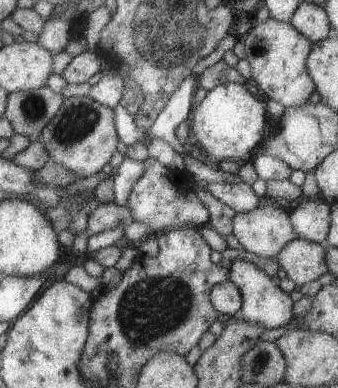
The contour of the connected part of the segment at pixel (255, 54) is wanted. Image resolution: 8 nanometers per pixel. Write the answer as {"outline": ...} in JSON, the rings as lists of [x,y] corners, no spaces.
{"outline":[[[269,17],[251,26],[237,40],[244,45],[245,59],[251,70],[251,82],[263,99],[275,100],[284,108],[308,101],[309,95],[314,91],[312,79],[306,70],[306,57],[312,43],[289,22],[280,22]]]}

